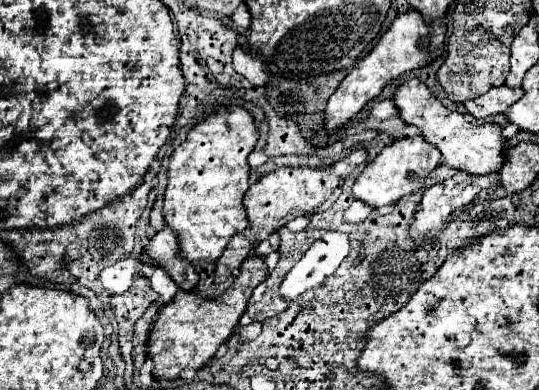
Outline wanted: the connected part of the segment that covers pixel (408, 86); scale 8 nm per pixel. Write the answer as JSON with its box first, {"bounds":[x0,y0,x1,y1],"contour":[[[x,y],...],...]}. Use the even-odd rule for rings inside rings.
{"bounds":[394,79,506,175],"contour":[[[410,79],[400,85],[400,89],[394,95],[396,107],[400,111],[400,117],[408,123],[414,125],[422,131],[422,137],[436,145],[444,157],[444,163],[448,167],[472,173],[472,175],[488,175],[488,173],[498,173],[502,169],[504,159],[504,143],[506,139],[502,137],[502,127],[496,123],[482,123],[474,125],[470,123],[462,113],[446,109],[434,95],[432,91],[418,79]]]}

